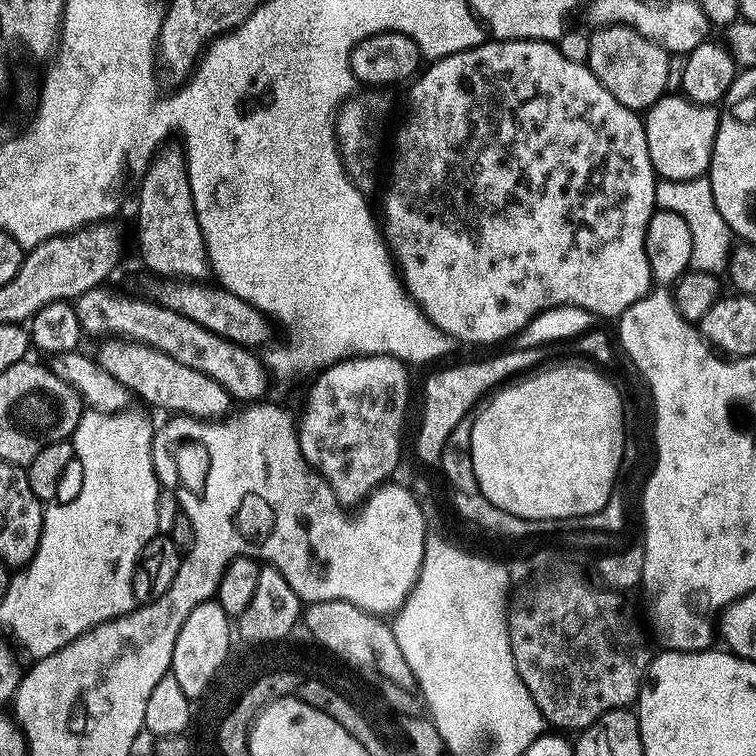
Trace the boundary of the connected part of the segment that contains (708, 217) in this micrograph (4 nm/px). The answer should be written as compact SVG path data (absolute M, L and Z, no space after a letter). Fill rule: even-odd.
M707 175L693 180L660 180L656 185L656 206L657 209L665 208L686 218L686 226L690 226L692 239L691 271L720 274L727 269L728 259L734 247L734 233L732 227L722 218L722 214L718 214L718 206L714 202L714 190Z

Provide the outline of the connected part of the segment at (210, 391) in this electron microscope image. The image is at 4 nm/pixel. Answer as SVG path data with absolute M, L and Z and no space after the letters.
M104 338L99 341L100 349L94 352L94 359L110 378L118 378L133 397L145 400L152 408L161 408L164 414L193 416L199 420L219 420L229 415L234 401L226 389L214 378L202 374L202 370L193 370L182 362L154 350L154 346L139 344L133 340Z

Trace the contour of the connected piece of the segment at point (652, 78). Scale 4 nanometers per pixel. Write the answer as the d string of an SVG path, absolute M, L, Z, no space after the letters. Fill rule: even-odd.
M611 24L605 28L595 29L589 35L590 54L588 68L632 112L640 114L658 102L661 96L669 91L668 58L669 53L658 42L650 42L650 38L642 38L638 30L621 24Z

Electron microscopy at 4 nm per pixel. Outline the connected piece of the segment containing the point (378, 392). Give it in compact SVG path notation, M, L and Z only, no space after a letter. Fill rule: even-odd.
M354 356L327 365L308 388L300 416L298 412L300 449L312 470L319 472L345 506L359 505L400 464L400 435L408 412L407 371L404 361L393 356Z

